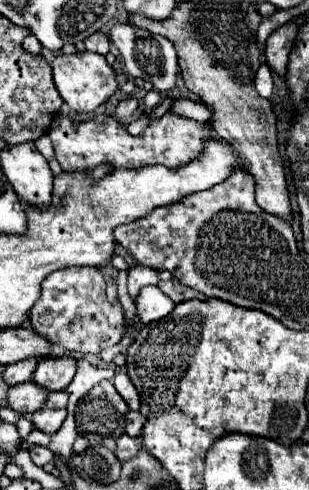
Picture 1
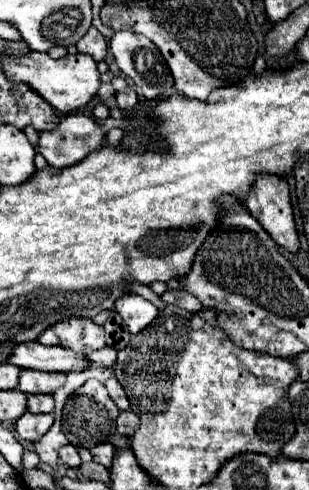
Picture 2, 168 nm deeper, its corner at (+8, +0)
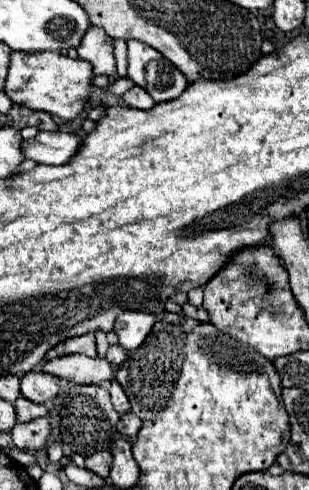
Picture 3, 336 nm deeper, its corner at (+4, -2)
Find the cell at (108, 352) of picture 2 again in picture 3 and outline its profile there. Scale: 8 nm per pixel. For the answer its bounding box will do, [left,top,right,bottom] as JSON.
[106,346,126,368]

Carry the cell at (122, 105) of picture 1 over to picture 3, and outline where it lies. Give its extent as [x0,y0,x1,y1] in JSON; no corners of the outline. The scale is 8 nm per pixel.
[122,86,154,110]

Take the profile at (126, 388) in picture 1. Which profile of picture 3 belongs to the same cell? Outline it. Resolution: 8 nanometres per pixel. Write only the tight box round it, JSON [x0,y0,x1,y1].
[110,380,130,414]

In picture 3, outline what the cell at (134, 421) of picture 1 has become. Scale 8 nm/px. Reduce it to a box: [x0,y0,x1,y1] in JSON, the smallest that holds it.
[118,412,142,440]

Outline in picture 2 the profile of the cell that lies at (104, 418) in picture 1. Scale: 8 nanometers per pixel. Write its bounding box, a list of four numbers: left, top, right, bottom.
[62,380,120,448]

